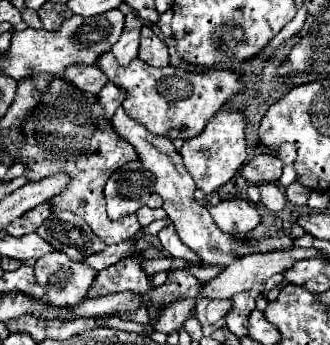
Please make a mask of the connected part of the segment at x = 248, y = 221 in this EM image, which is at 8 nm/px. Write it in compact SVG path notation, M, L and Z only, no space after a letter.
M224 200L218 204L208 204L216 226L228 234L248 234L260 222L260 214L246 200Z

